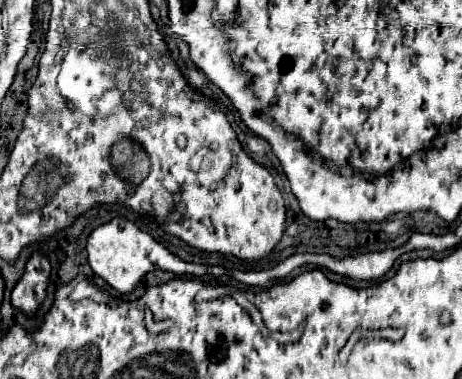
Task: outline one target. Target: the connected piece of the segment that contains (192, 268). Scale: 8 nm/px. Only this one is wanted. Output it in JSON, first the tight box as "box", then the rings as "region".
{"box":[86,217,225,293],"region":[[[116,217],[104,225],[98,225],[88,241],[86,241],[86,251],[88,251],[88,263],[92,267],[92,271],[96,275],[100,275],[102,279],[108,281],[108,285],[112,285],[118,293],[130,293],[136,289],[136,285],[140,283],[140,279],[144,277],[144,273],[152,271],[154,267],[164,269],[164,271],[174,271],[174,273],[182,273],[182,275],[191,275],[200,277],[210,274],[215,278],[220,278],[225,269],[223,266],[196,265],[196,263],[186,263],[182,261],[178,255],[170,253],[164,245],[160,245],[152,235],[140,231],[132,221],[124,219],[124,217]]]}

